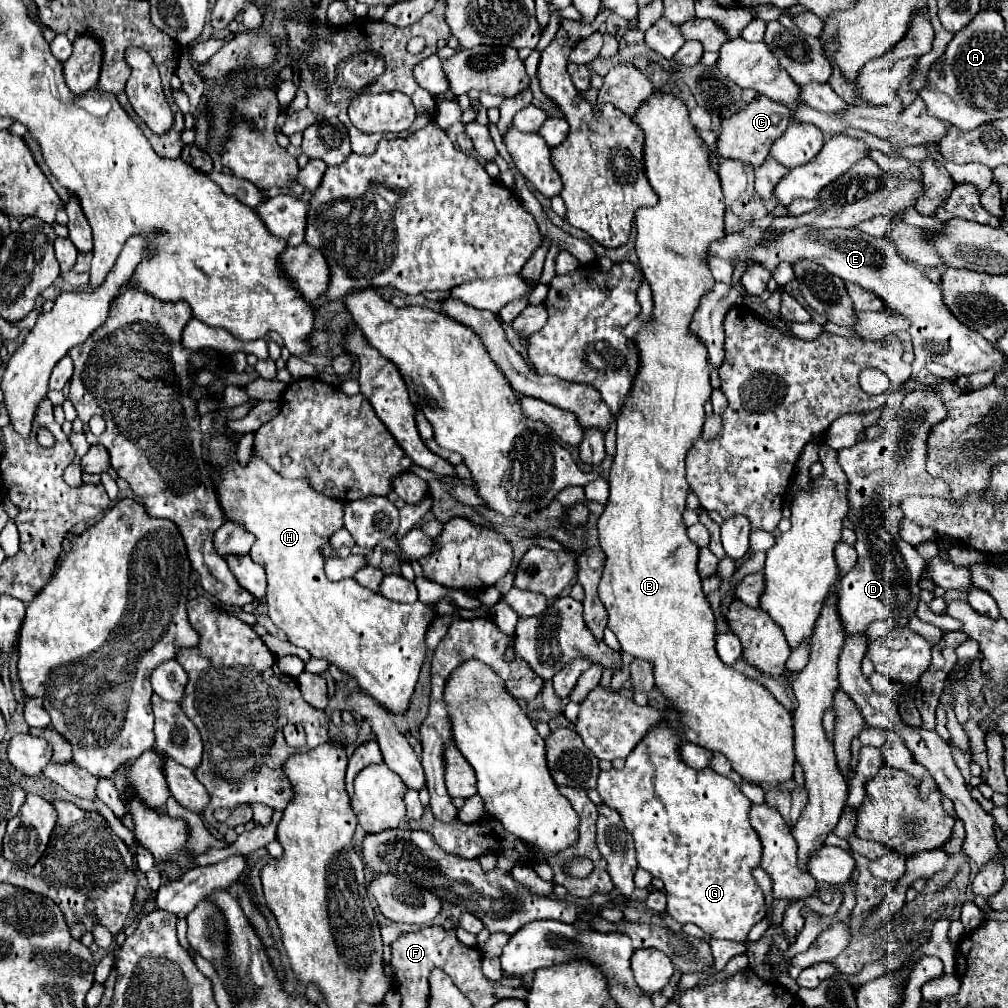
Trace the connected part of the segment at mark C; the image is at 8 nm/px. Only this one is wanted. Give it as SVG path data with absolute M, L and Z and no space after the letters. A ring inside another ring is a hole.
M757 95L745 109L741 109L739 113L731 115L721 123L723 129L719 135L717 155L759 167L767 159L773 141L779 139L789 125L791 125L791 111L783 103L775 103L765 95Z

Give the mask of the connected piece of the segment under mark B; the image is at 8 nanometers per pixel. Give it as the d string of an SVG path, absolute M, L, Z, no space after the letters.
M653 91L651 97L647 97L643 101L643 105L635 111L633 121L641 127L643 131L643 157L645 157L645 175L653 187L653 191L659 195L659 203L655 207L643 207L635 213L635 225L637 225L637 241L635 241L635 251L639 257L639 265L643 271L643 277L649 281L651 291L653 291L653 315L655 321L651 327L647 327L645 331L641 331L635 337L635 343L639 347L639 355L641 355L641 367L639 373L635 377L635 385L633 385L633 393L631 397L625 401L625 407L621 409L619 417L617 417L617 455L613 459L613 467L611 467L611 475L609 475L609 503L605 507L605 511L599 517L599 543L601 549L605 551L605 571L599 583L599 597L605 603L607 611L609 611L609 629L617 635L621 649L625 653L629 653L635 659L645 659L649 663L653 663L653 675L655 675L655 687L657 691L671 703L673 713L679 717L681 721L681 729L687 741L701 745L709 751L719 749L721 753L725 753L725 757L731 761L731 767L745 779L745 781L755 781L755 783L775 783L775 781L787 781L793 777L793 765L795 765L795 745L793 745L793 717L791 713L755 679L749 679L741 673L737 673L733 667L723 665L723 661L719 659L717 651L715 651L715 617L713 611L709 607L709 601L705 597L705 593L701 591L701 577L697 573L697 557L699 557L699 547L695 543L689 541L687 537L687 527L683 523L683 511L685 511L685 497L689 493L689 485L685 481L685 457L689 453L689 449L693 447L693 443L701 437L703 431L703 423L705 423L705 403L711 397L711 383L709 383L709 371L711 367L707 365L707 349L703 349L703 345L699 345L699 341L695 341L695 337L691 337L691 333L687 333L687 325L691 323L693 313L699 307L701 297L705 295L705 291L711 291L715 285L715 279L711 277L711 271L707 269L707 263L703 261L703 253L707 253L707 245L711 241L717 241L719 237L723 237L723 211L725 211L725 203L723 203L723 191L721 191L721 183L719 183L719 175L713 169L713 157L711 151L707 149L707 145L703 143L703 139L699 137L695 125L689 119L689 111L687 105L671 95L671 93L663 93L663 91Z

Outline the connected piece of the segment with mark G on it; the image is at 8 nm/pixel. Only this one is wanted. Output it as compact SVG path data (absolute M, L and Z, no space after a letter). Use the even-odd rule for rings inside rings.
M667 717L631 751L623 769L600 772L596 790L603 803L621 815L623 825L633 835L639 867L665 883L667 913L679 925L693 923L701 927L711 939L745 941L751 927L767 915L763 891L751 873L761 861L761 839L747 819L747 797L731 779L711 769L695 771L681 761L679 731L679 723Z

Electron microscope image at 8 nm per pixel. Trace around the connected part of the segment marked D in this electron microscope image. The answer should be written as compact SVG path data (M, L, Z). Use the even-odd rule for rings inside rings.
M913 391L905 397L901 413L889 423L889 427L881 433L877 441L871 443L857 443L855 447L841 449L839 451L839 463L849 479L849 501L851 501L851 513L849 519L855 523L855 533L857 533L857 565L851 569L851 573L845 573L837 585L837 613L843 623L843 629L847 635L857 635L865 633L867 627L873 621L881 619L911 619L917 611L917 603L921 601L921 587L919 579L921 573L927 567L927 561L917 553L917 549L909 543L905 543L899 537L899 521L903 519L903 513L899 509L899 501L907 495L929 495L938 498L951 500L949 495L949 485L944 480L935 480L925 471L925 461L927 461L927 429L939 419L947 415L943 399L937 397L935 391Z

